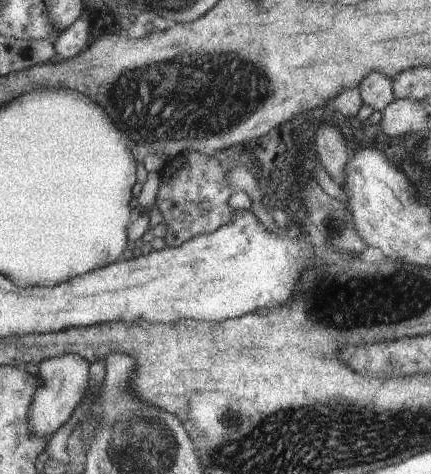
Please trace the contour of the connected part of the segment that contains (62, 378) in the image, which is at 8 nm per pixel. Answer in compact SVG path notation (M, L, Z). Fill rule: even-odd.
M68 354L40 362L41 384L35 390L37 400L31 404L31 410L29 410L29 420L31 420L29 424L35 436L52 437L71 418L75 408L90 396L89 366L89 362L77 354Z

